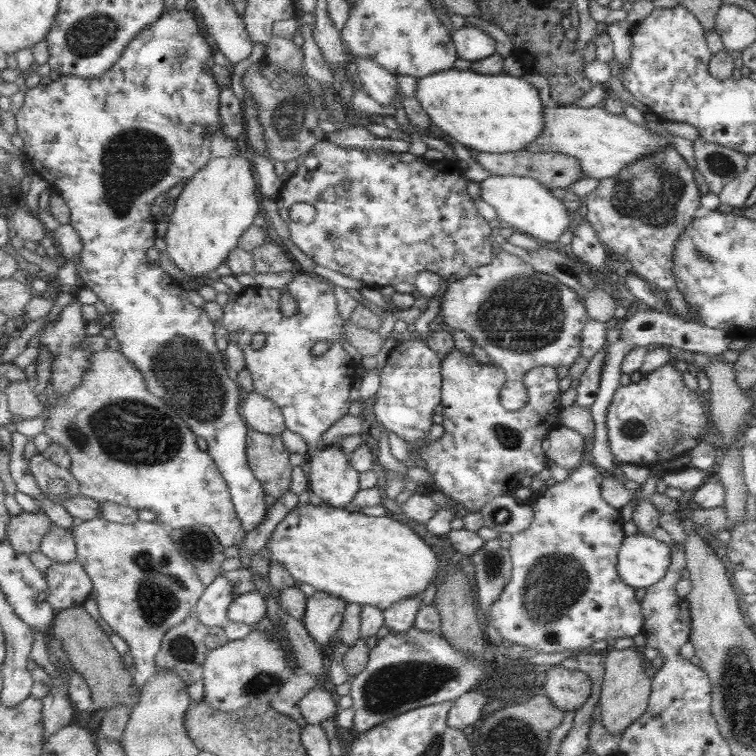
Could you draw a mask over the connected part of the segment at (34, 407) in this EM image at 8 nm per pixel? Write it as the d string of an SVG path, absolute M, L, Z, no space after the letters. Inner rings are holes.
M11 381L7 388L7 397L9 412L23 420L35 419L42 415L45 409L45 405L33 394L33 385L30 381Z

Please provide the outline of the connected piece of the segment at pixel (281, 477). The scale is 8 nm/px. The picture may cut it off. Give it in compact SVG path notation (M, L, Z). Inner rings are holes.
M249 428L248 437L248 461L249 466L256 473L256 477L264 485L265 493L279 500L286 493L290 493L294 464L290 461L290 450L287 448L281 435L265 435Z

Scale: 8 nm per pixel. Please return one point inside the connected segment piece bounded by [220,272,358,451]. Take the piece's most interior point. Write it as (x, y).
(314, 392)

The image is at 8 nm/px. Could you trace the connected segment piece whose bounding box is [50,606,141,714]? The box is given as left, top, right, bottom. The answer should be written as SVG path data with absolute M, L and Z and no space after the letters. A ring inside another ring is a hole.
M84 606L57 612L50 632L51 636L59 638L59 641L63 643L62 646L67 651L74 670L87 682L95 710L106 711L117 704L126 704L130 707L129 714L131 714L138 705L141 689L133 687L135 686L133 669L125 669L122 654L116 649L116 645L112 643L101 625L91 616L91 613Z

